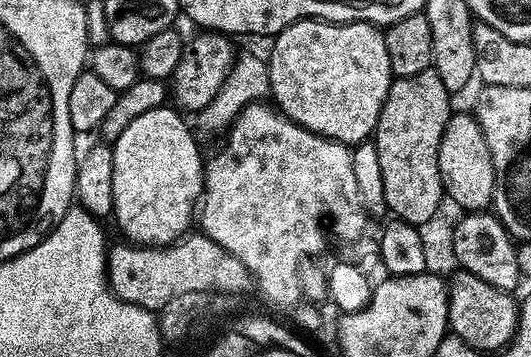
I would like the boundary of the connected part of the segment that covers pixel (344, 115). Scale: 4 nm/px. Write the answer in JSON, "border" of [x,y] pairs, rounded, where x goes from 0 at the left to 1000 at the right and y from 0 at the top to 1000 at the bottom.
{"border":[[[559,53],[548,70],[535,76],[527,92],[512,101],[510,120],[514,120],[514,134],[508,137],[507,154],[503,151],[507,213],[510,216],[510,277],[525,303],[529,319],[537,322],[552,345],[561,345],[565,356],[576,356],[582,367],[591,367],[595,378],[606,378],[618,389],[627,389],[635,401],[652,406],[685,401],[708,370],[718,308],[729,283],[733,241],[740,235],[744,213],[736,193],[723,95],[704,67],[621,64],[608,53]]]}

